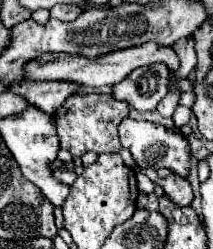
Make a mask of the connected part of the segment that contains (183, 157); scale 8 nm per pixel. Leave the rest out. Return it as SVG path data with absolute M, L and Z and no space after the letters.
M124 118L122 124L118 126L120 134L120 144L132 152L134 162L140 168L168 168L174 174L188 178L190 170L190 150L188 150L188 138L182 136L176 128L166 128L162 124L152 124L152 122L138 122L132 118Z

